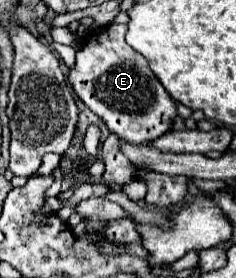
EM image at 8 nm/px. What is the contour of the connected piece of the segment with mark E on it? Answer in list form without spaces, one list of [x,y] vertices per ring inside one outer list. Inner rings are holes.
[[[112,23],[90,33],[76,53],[76,69],[70,69],[68,81],[76,95],[122,141],[148,143],[172,129],[178,111],[176,101],[152,73],[146,57],[140,57],[140,53],[124,41],[126,31],[128,25]]]

